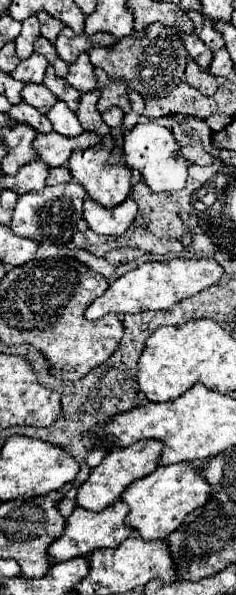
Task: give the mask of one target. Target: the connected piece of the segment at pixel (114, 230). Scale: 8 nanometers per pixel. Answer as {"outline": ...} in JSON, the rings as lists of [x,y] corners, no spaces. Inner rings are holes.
{"outline":[[[89,197],[83,203],[83,219],[99,235],[113,235],[113,237],[123,235],[129,229],[135,215],[137,215],[137,203],[131,197],[127,197],[121,205],[113,209],[101,207],[99,203],[93,203],[93,199]]]}

